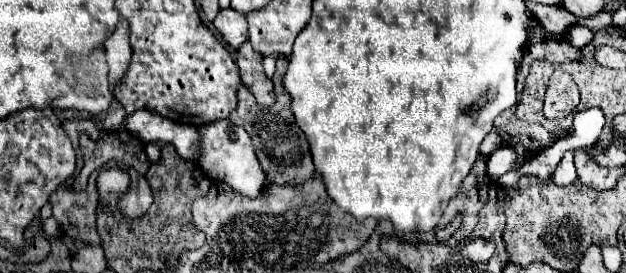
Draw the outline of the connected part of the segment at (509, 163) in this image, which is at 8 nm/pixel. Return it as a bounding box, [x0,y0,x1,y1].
[487,146,535,178]

